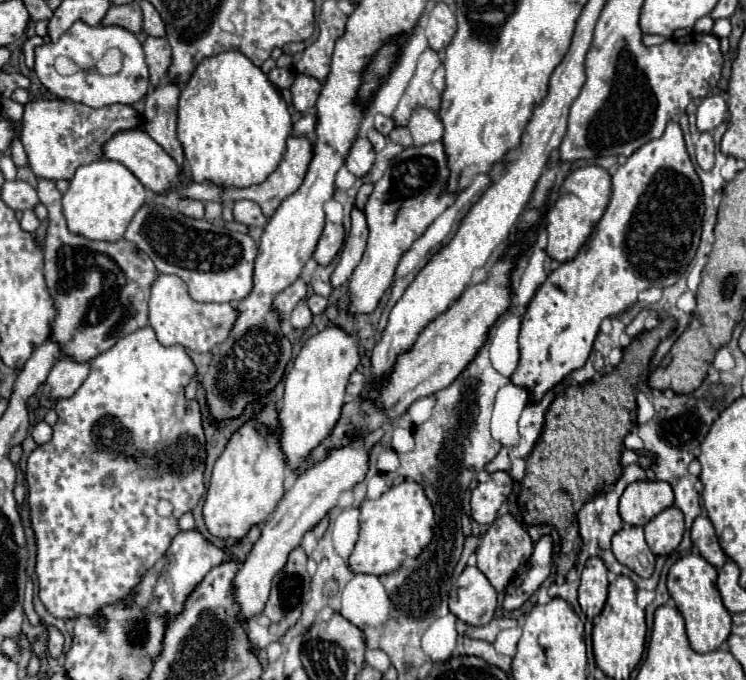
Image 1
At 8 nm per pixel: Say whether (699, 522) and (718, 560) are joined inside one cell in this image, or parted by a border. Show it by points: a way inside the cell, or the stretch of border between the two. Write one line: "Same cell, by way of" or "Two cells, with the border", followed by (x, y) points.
Same cell, by way of (702, 543)

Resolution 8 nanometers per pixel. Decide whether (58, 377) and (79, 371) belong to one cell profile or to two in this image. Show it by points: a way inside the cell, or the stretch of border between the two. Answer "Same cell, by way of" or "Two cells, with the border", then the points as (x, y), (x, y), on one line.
Same cell, by way of (68, 375)

